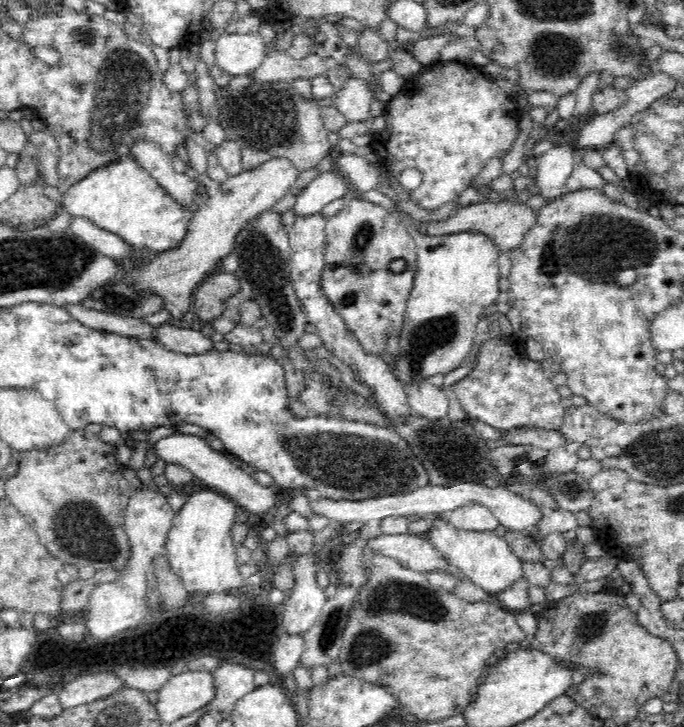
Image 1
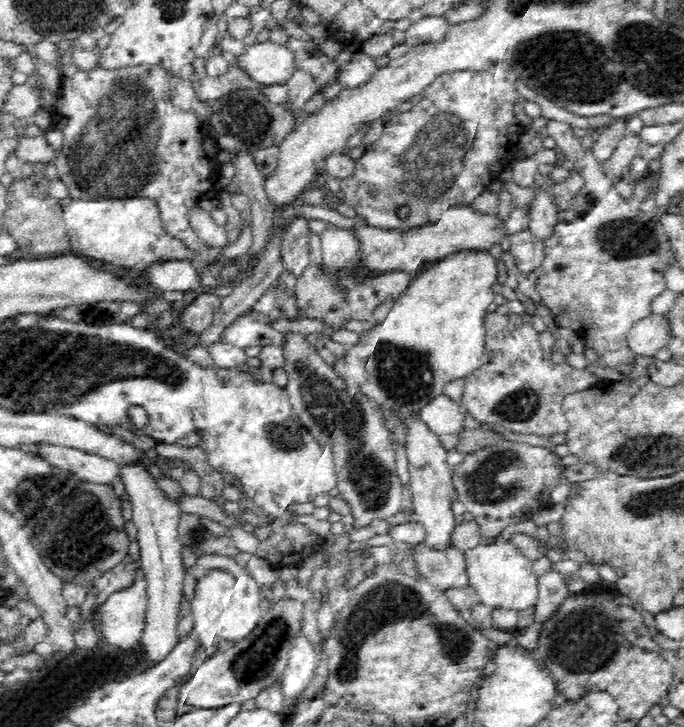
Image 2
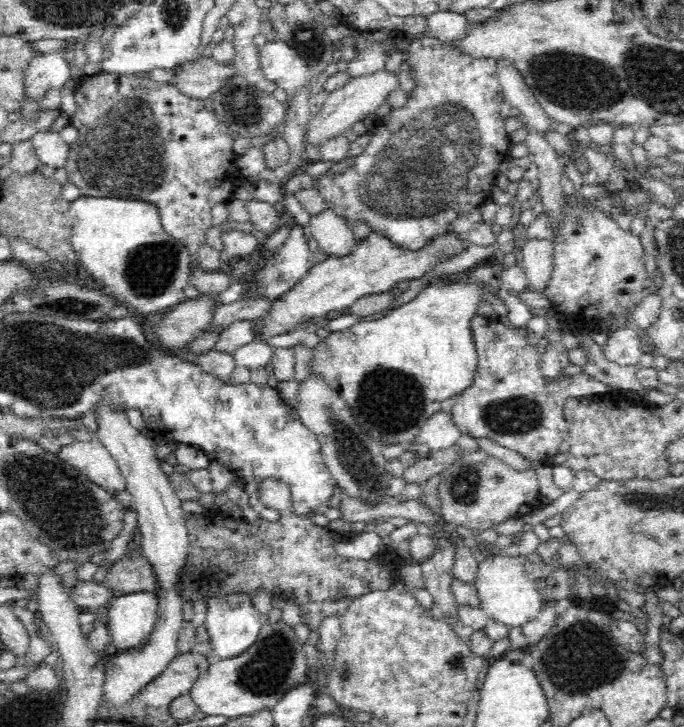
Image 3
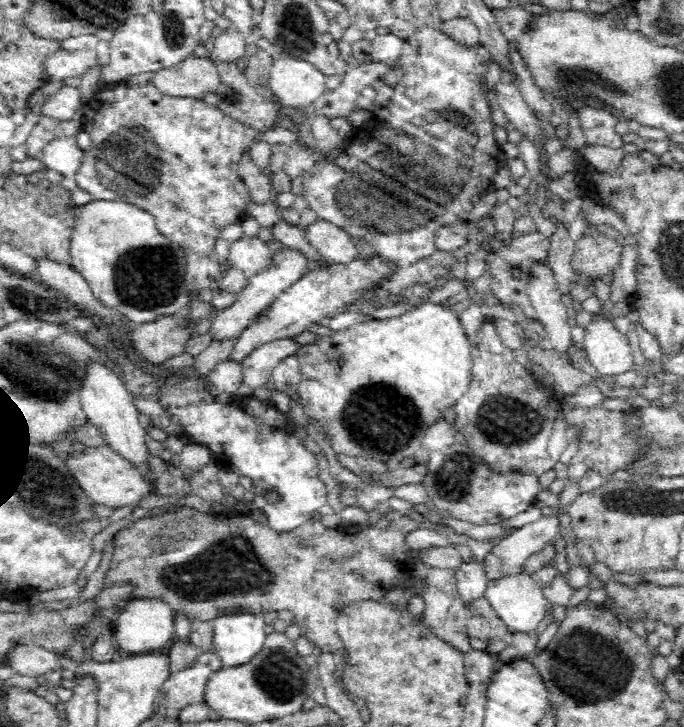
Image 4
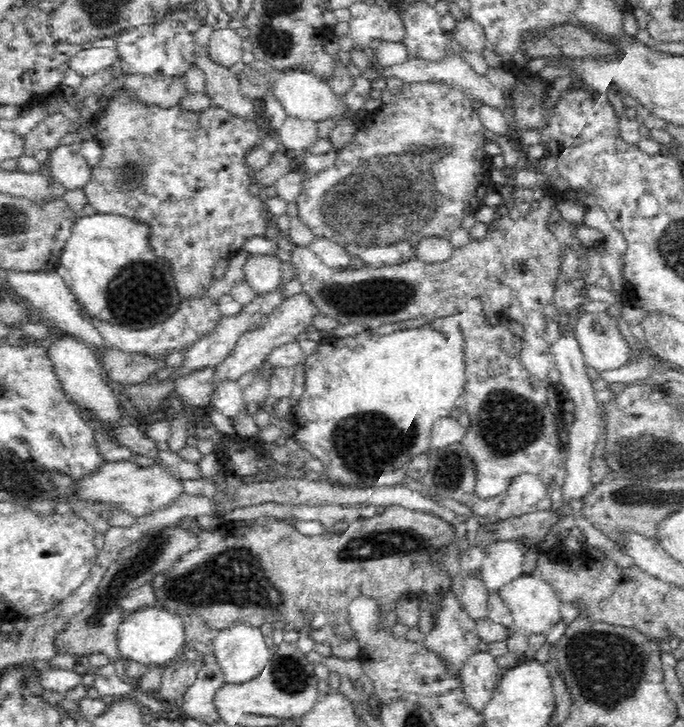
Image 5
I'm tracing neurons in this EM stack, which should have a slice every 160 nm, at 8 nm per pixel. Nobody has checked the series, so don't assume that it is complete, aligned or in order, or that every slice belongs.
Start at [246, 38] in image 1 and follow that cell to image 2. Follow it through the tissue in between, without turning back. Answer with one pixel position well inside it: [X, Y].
[269, 64]

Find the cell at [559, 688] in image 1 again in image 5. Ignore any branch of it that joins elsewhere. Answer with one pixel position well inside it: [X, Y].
[525, 704]

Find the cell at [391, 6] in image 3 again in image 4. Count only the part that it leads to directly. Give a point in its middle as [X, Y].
[423, 161]

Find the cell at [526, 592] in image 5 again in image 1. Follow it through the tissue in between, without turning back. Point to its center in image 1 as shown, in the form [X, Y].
[482, 559]

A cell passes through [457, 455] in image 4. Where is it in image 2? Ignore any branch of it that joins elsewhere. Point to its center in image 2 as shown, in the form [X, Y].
[510, 482]

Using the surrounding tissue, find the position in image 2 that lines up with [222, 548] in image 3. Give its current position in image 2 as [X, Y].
[218, 555]

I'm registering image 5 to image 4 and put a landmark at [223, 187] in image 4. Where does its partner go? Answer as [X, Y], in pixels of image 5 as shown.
[218, 194]

